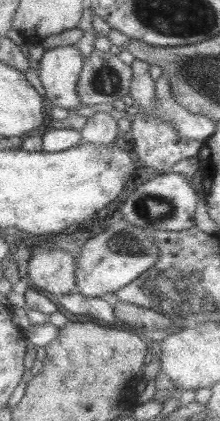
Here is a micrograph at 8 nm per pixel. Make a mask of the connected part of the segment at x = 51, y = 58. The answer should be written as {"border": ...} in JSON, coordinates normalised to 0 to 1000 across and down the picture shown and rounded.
{"border":[[[341,107],[209,116],[155,152],[173,188],[205,216],[214,252],[277,254],[309,266],[368,254],[345,219],[345,192],[377,152]]]}

